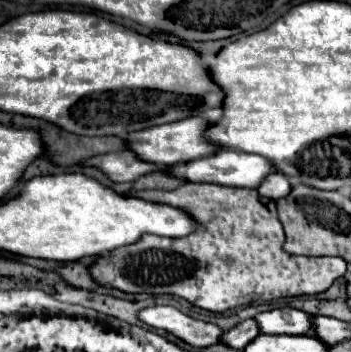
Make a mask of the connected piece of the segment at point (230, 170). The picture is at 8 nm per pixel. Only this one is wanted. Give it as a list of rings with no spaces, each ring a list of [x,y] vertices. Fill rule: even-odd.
[[[223,149],[223,151],[217,151],[215,155],[209,155],[209,157],[203,157],[203,159],[195,159],[191,163],[177,163],[177,165],[171,167],[171,173],[177,175],[179,179],[185,179],[185,181],[191,181],[191,183],[217,183],[217,185],[235,185],[235,187],[259,187],[259,183],[267,175],[277,173],[277,171],[275,171],[275,165],[271,165],[271,161],[263,159],[261,155]]]

